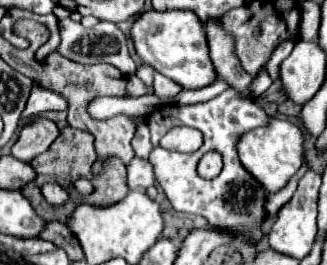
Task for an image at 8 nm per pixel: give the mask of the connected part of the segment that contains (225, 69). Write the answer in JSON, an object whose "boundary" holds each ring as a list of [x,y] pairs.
{"boundary":[[[212,19],[206,23],[208,31],[208,45],[210,45],[210,57],[216,71],[216,81],[226,81],[228,87],[236,89],[244,99],[254,99],[250,85],[252,77],[240,67],[240,61],[234,55],[234,43],[228,33],[220,27],[218,19]]]}

